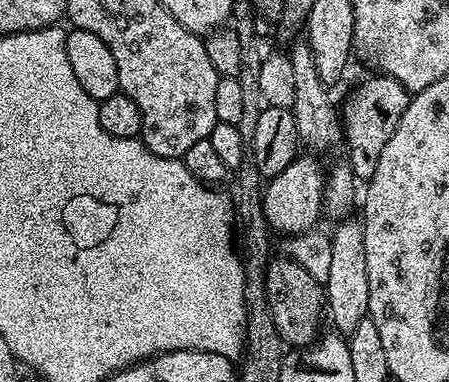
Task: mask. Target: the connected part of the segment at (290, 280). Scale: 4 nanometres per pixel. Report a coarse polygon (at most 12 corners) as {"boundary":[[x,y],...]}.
{"boundary":[[273,257],[270,312],[292,348],[315,342],[325,287],[302,264]]}

